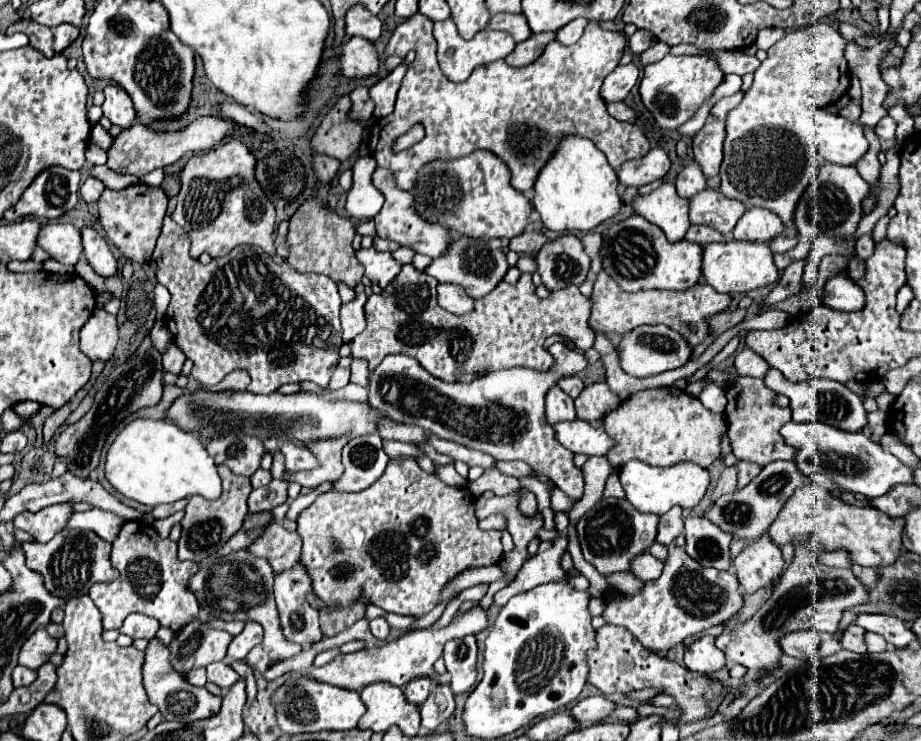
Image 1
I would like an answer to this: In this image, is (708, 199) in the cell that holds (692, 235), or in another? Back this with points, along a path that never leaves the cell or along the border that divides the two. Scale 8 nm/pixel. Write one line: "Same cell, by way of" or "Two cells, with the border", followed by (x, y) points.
Two cells, with the border (692, 224), (700, 224), (714, 228), (715, 230), (717, 230), (717, 232), (723, 234), (723, 236), (728, 236), (729, 238)

